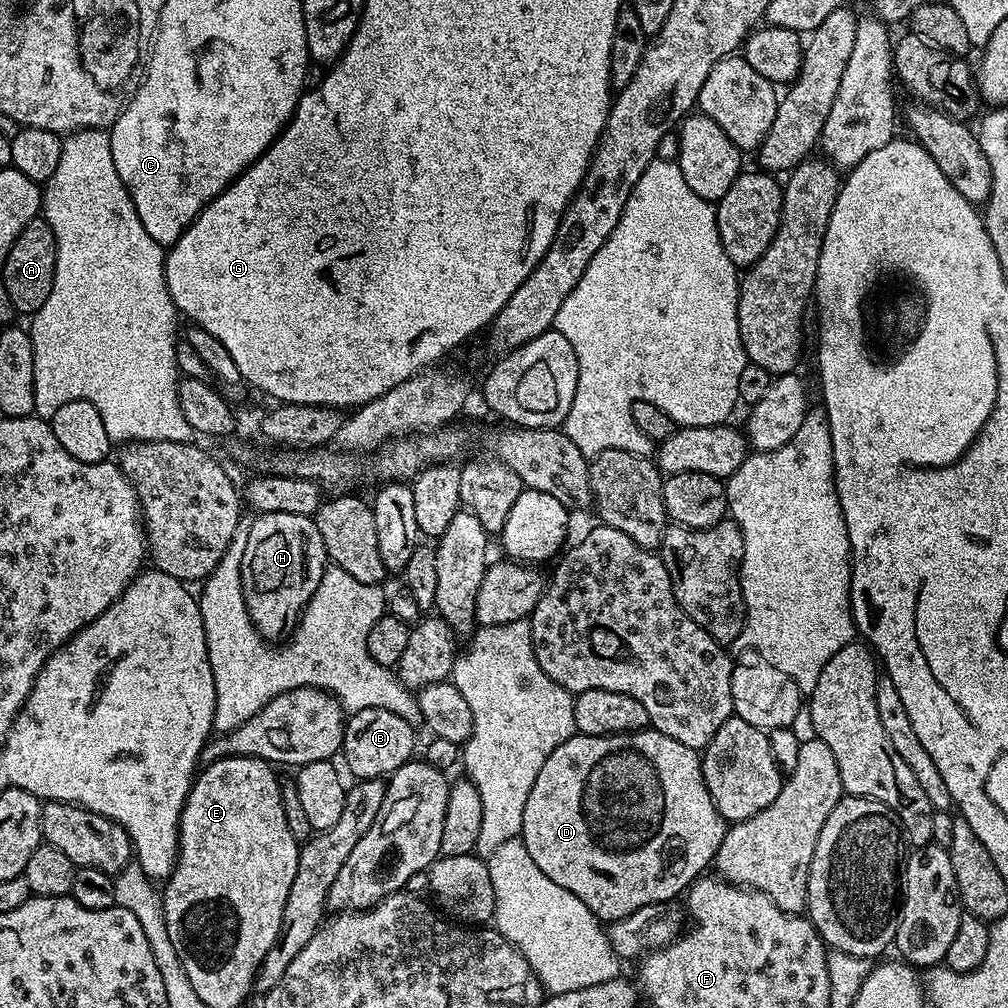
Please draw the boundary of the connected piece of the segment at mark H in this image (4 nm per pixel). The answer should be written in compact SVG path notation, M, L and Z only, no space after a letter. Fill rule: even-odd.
M266 512L255 519L244 552L242 548L244 604L260 635L269 642L276 642L287 637L300 623L300 615L314 590L318 590L318 582L322 582L322 574L330 561L313 517Z

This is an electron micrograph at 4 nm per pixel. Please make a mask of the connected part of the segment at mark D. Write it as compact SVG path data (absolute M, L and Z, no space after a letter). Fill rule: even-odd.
M655 730L643 732L617 732L615 736L582 736L574 735L542 766L538 778L534 778L534 790L530 790L530 798L526 798L526 810L522 814L522 839L526 850L530 850L530 858L538 862L538 870L546 874L558 886L570 890L582 902L586 902L588 909L602 922L611 922L622 918L626 914L634 914L642 906L651 904L668 904L676 895L683 893L693 880L705 871L704 868L716 859L718 846L722 846L722 838L726 831L726 822L718 814L714 802L710 798L710 790L706 790L702 756L697 749L682 746L674 738Z

